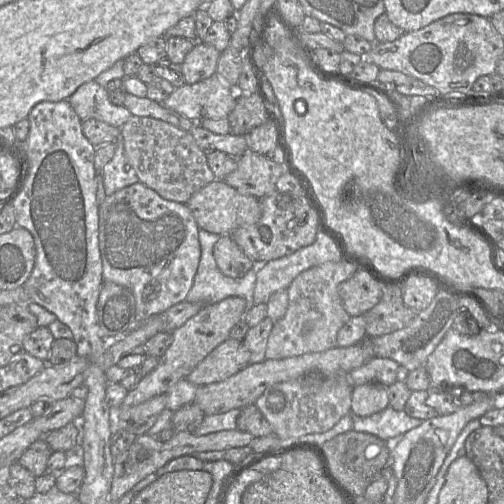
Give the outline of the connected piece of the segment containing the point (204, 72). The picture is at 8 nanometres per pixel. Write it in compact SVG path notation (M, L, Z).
M202 41L194 42L194 47L181 64L181 70L187 84L197 83L215 74L221 53Z

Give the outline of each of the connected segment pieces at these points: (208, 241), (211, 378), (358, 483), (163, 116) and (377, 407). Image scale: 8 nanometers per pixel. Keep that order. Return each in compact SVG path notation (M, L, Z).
M199 228L200 263L193 286L185 301L207 305L234 296L244 299L248 310L254 306L253 296L258 265L254 264L241 278L232 279L222 274L213 255L213 247L220 237L220 235Z
M228 338L212 350L186 379L196 386L223 381L247 366L250 356L242 341Z
M351 430L325 442L323 449L335 479L358 497L364 496L367 487L382 476L383 469L390 464L392 443L385 442L373 434Z
M126 93L124 106L132 115L141 117L152 117L172 124L184 131L190 131L195 122L187 119L181 114L166 108L162 103L155 102L148 97L137 97Z
M365 383L354 386L351 395L351 413L368 417L389 406L387 386L381 383Z

